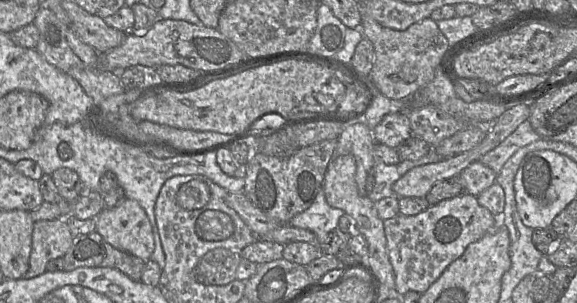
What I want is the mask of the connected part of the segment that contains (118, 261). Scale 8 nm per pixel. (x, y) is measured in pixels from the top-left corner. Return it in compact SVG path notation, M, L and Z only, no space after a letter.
M96 230L75 236L63 258L64 271L79 267L110 267L134 281L141 281L146 264L141 258L114 248Z

